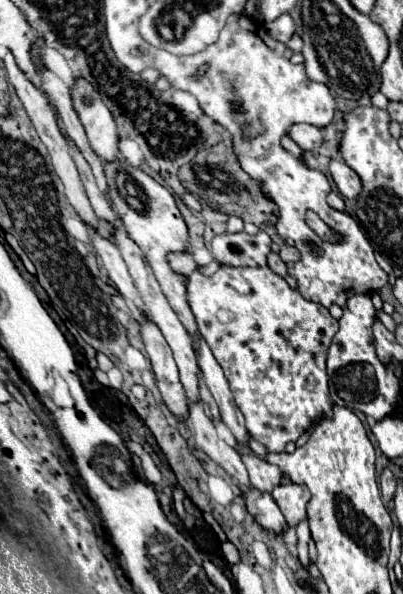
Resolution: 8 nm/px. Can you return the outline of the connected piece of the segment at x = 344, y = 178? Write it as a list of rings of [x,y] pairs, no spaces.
[[[341,156],[331,160],[329,172],[343,198],[355,198],[361,192],[361,180],[359,180],[357,172]]]

